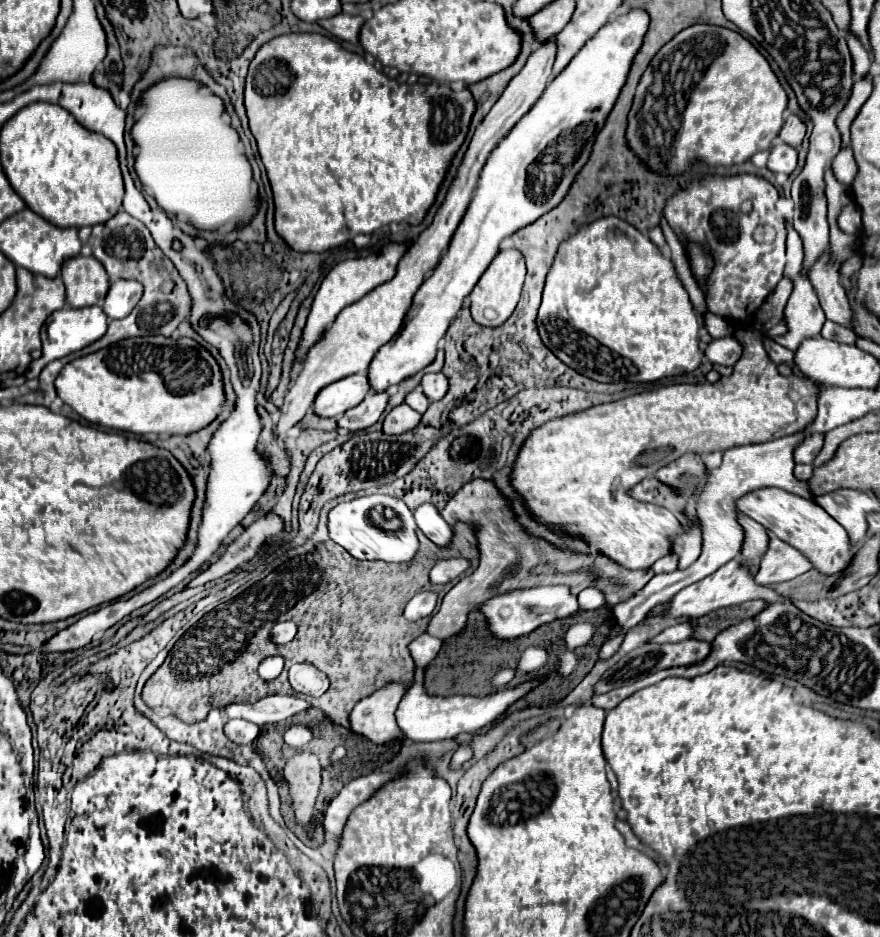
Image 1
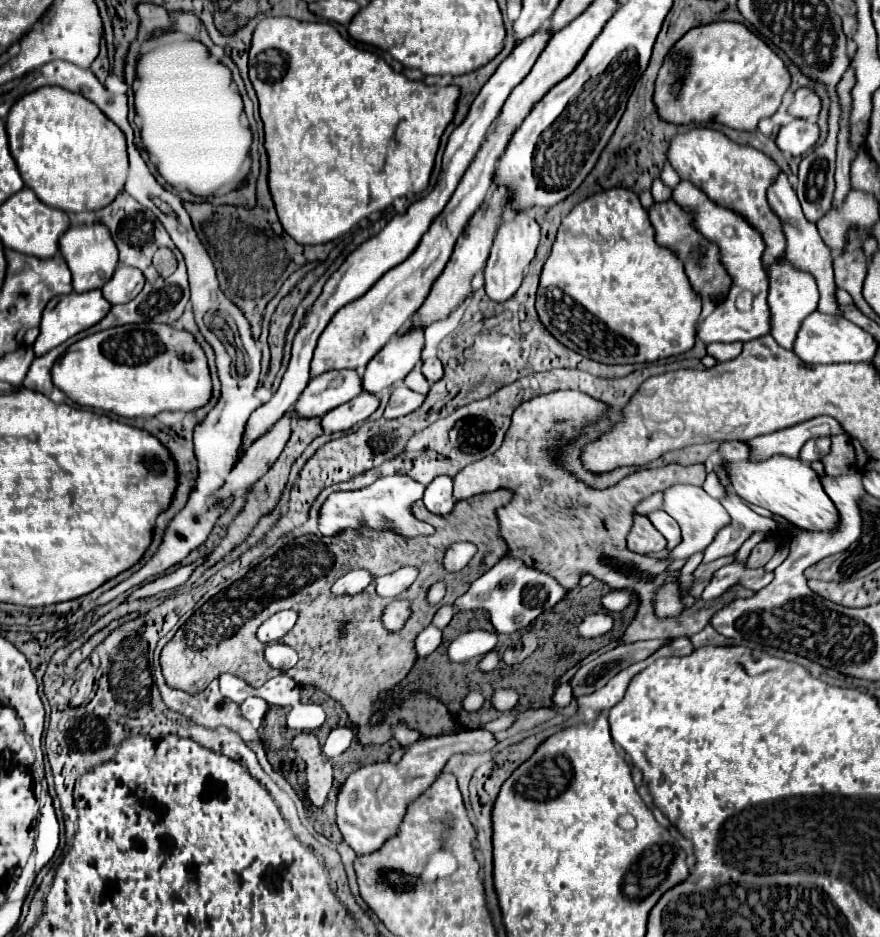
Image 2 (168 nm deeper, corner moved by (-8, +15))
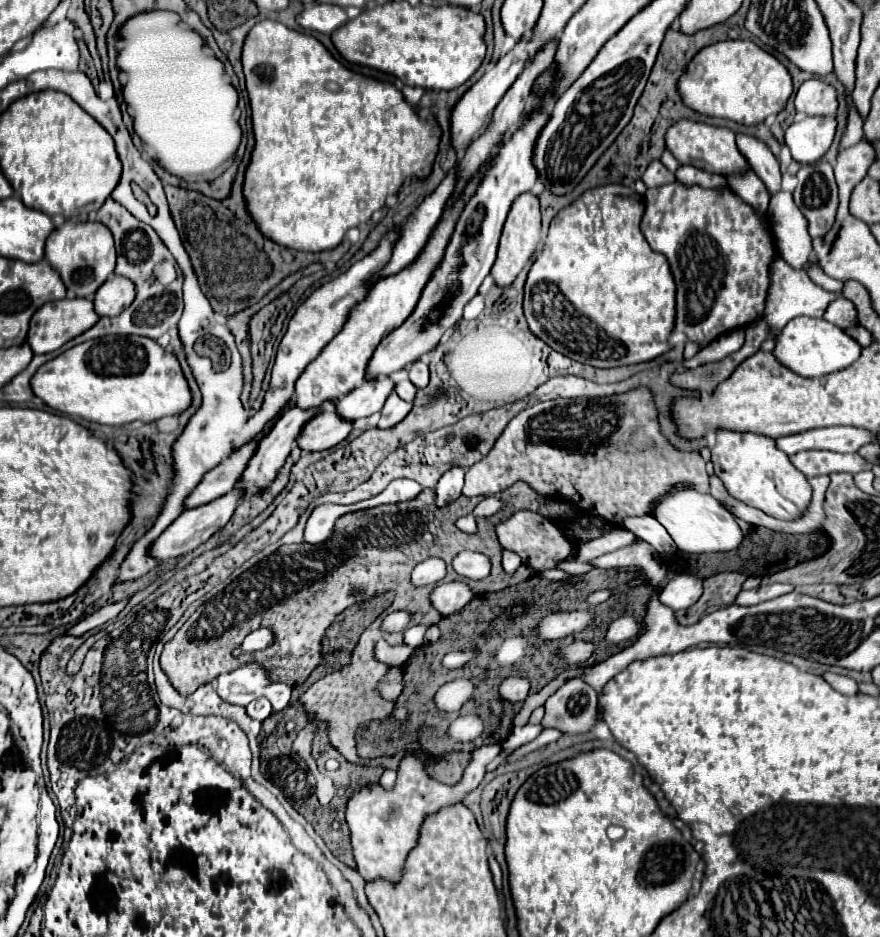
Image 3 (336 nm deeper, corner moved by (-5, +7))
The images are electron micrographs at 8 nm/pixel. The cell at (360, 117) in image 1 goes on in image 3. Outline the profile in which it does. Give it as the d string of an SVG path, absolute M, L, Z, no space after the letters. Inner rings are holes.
M269 19L259 21L249 31L245 45L243 45L243 71L245 71L247 93L249 93L249 103L251 103L251 111L253 111L253 131L255 131L255 151L253 151L251 163L247 167L243 195L247 199L249 213L257 221L259 229L267 237L273 237L273 241L277 241L289 249L295 249L295 251L333 249L341 243L341 239L345 237L345 233L351 227L357 227L359 221L367 221L377 209L381 209L385 205L385 199L389 195L397 195L397 191L401 189L405 179L425 179L431 175L431 167L433 167L433 161L435 161L435 155L439 149L439 141L441 141L441 127L439 127L437 119L433 115L421 117L417 113L417 109L403 97L403 93L395 85L355 73L355 71L347 69L345 65L341 65L325 49L325 45L319 39L297 33L277 21L269 21Z

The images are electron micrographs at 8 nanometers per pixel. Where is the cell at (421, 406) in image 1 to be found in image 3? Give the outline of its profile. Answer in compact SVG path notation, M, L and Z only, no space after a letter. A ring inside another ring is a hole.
M405 379L405 381L399 381L395 385L395 393L399 397L403 397L403 401L413 401L413 397L417 395L417 387L409 379Z

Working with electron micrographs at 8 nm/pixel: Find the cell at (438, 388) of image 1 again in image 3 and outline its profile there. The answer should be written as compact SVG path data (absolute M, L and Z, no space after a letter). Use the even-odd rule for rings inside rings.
M415 361L411 365L411 369L409 369L409 379L413 381L413 385L417 389L427 387L427 383L429 383L429 367L425 363L421 363L421 361Z

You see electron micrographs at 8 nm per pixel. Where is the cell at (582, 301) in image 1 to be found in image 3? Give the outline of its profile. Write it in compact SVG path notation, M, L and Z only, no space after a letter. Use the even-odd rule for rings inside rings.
M603 185L603 187L595 187L585 191L583 197L579 197L577 201L573 201L573 205L561 209L561 213L557 213L551 221L549 227L549 235L547 235L547 243L545 249L541 251L541 255L535 259L527 283L525 283L525 301L523 301L523 311L529 323L529 329L541 339L545 341L551 349L569 355L573 359L577 359L579 363L587 363L591 367L601 367L601 369L609 369L609 367L621 367L621 365L635 365L635 363L645 363L651 361L667 351L671 351L671 343L669 343L669 335L673 333L673 313L675 313L675 281L673 275L669 273L669 263L661 253L655 253L653 249L649 249L649 243L645 241L643 233L641 233L641 213L643 213L643 199L635 193L633 187L625 187L625 185Z

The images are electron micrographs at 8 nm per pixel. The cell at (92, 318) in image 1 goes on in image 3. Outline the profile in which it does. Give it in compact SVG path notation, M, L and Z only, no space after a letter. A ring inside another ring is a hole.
M61 299L61 301L51 301L51 303L45 303L35 313L35 317L31 321L31 327L29 327L27 343L31 345L31 349L33 349L35 355L51 353L51 351L59 349L61 345L65 345L67 341L71 341L77 335L81 335L87 329L91 329L97 321L99 321L99 315L95 313L91 299Z

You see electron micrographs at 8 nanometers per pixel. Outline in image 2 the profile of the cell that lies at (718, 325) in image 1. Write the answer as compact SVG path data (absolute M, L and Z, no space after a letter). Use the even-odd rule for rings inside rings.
M656 177L654 179L654 183L652 183L652 197L654 197L654 201L666 201L666 199L670 199L672 197L672 191L668 189L668 185L664 185L662 183L662 179L660 177Z

